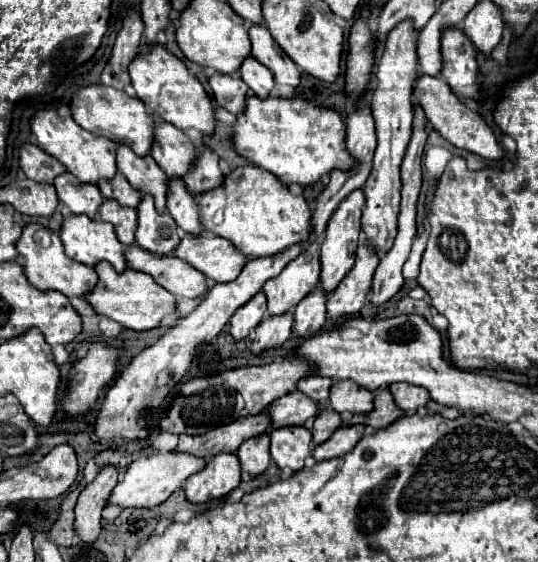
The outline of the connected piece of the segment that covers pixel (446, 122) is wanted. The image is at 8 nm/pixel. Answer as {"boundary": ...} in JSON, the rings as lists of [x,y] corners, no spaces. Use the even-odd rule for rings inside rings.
{"boundary":[[[419,76],[413,94],[419,100],[419,104],[423,106],[425,114],[427,114],[427,120],[433,124],[433,128],[447,142],[451,142],[453,146],[463,148],[467,152],[479,154],[485,160],[501,160],[503,158],[503,148],[499,146],[493,130],[485,124],[485,120],[477,112],[469,110],[461,100],[457,100],[457,96],[451,92],[451,88],[441,78],[435,78],[435,76]]]}

